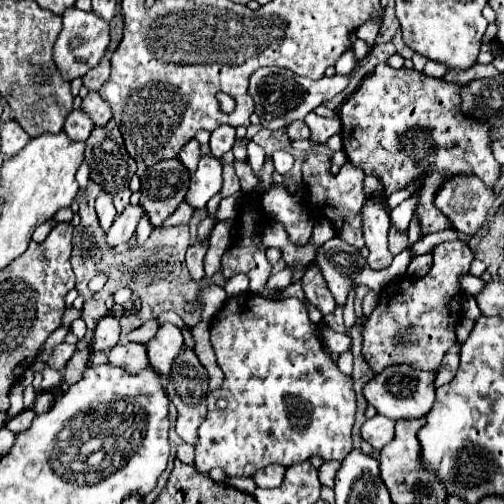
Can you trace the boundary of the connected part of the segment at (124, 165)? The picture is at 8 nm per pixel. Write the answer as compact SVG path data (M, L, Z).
M111 119L105 127L95 127L85 141L85 161L91 167L91 179L107 193L129 187L137 163L127 157L119 127Z

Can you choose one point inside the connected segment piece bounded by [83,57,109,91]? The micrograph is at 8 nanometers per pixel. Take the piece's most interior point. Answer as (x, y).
(96, 76)

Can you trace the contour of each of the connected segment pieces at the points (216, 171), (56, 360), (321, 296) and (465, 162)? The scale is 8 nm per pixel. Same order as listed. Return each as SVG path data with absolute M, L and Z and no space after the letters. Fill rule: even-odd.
M207 155L201 157L197 171L191 175L191 183L189 183L189 191L185 201L193 207L193 209L205 209L207 201L221 191L221 161Z
M69 343L57 345L57 347L53 349L53 353L51 353L47 365L49 365L51 369L57 369L57 371L65 369L65 365L67 365L67 361L71 359L71 355L75 353L75 349L77 349L77 347L75 347L75 345L69 345Z
M311 263L311 267L303 275L303 291L305 291L305 297L309 299L309 303L315 305L323 315L333 313L337 309L337 303L335 303L333 295L329 293L327 283L325 283L317 263Z
M379 63L373 75L361 83L339 111L347 159L367 175L377 175L385 185L383 191L387 197L415 177L425 175L423 187L417 189L419 205L415 209L423 235L451 227L451 221L433 205L435 193L447 177L471 173L487 187L493 187L499 179L499 163L491 153L489 125L467 119L461 113L459 89L461 85L425 77L415 69L393 69L387 63Z

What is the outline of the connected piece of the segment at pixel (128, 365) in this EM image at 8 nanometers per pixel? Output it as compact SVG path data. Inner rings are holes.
M127 343L115 345L109 353L109 363L117 365L129 373L139 373L149 367L147 361L147 347L143 343Z

